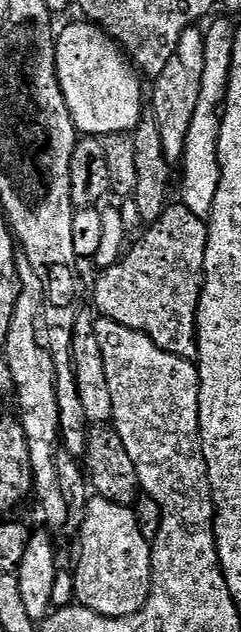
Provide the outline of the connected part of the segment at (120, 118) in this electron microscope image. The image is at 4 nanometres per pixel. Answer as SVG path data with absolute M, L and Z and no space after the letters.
M89 21L81 22L70 23L63 31L61 28L54 45L56 73L74 126L86 137L133 132L144 114L143 80L126 52L101 27Z

